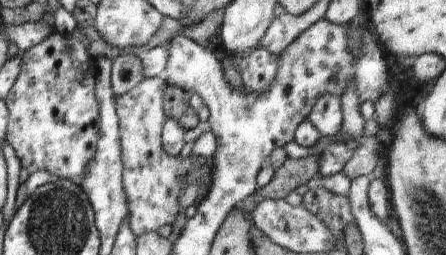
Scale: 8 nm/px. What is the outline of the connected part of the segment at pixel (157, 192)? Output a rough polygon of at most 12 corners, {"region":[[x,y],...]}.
{"region":[[163,77],[116,97],[136,235],[172,225],[193,167],[162,144]]}

